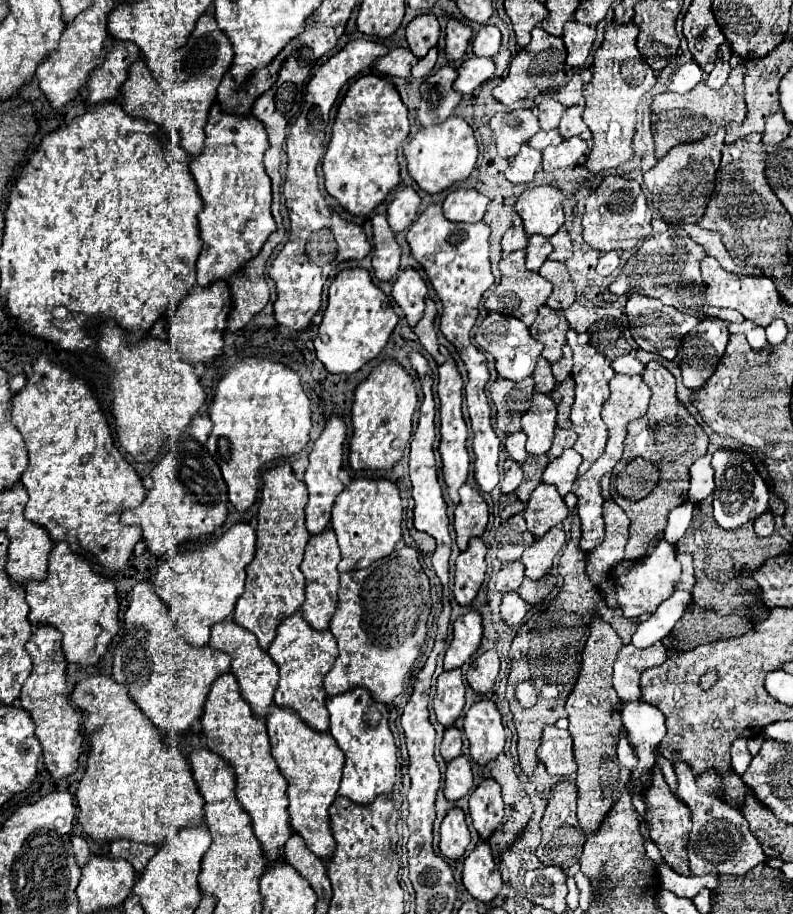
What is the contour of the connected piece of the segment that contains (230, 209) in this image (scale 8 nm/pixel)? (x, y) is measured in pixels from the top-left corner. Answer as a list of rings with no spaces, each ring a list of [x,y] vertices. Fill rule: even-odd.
[[[215,104],[209,112],[209,122],[205,126],[205,148],[203,154],[191,160],[191,174],[197,182],[199,194],[205,208],[199,214],[199,234],[203,240],[203,250],[197,260],[197,284],[207,288],[213,282],[229,280],[231,274],[241,270],[251,258],[261,252],[261,246],[277,230],[277,224],[271,216],[271,180],[263,168],[263,154],[269,146],[265,128],[253,116],[237,116],[221,112]]]

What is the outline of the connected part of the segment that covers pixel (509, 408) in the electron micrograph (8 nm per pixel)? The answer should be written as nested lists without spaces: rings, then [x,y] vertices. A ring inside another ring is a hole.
[[[497,378],[491,386],[491,400],[497,410],[497,428],[505,434],[521,430],[521,416],[529,410],[533,398],[533,378],[511,382]]]

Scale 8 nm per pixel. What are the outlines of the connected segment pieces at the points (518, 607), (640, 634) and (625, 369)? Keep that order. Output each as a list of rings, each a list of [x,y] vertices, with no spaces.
[[[507,592],[501,600],[501,618],[509,626],[519,626],[527,614],[527,602],[517,592]]]
[[[675,590],[671,598],[661,602],[661,606],[649,616],[649,620],[645,620],[637,626],[631,644],[639,646],[639,648],[649,648],[657,640],[665,638],[673,630],[673,626],[677,624],[677,620],[685,612],[685,608],[689,606],[689,602],[691,602],[689,592]]]
[[[629,354],[613,360],[613,362],[611,362],[611,368],[613,368],[615,372],[619,372],[619,374],[641,374],[641,372],[643,372],[643,364],[641,364],[637,358],[629,356]]]

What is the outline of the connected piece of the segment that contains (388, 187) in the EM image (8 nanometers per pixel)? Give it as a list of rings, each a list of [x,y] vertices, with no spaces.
[[[361,76],[347,90],[323,158],[325,190],[353,216],[367,216],[399,184],[397,148],[409,134],[407,106],[387,78]]]

